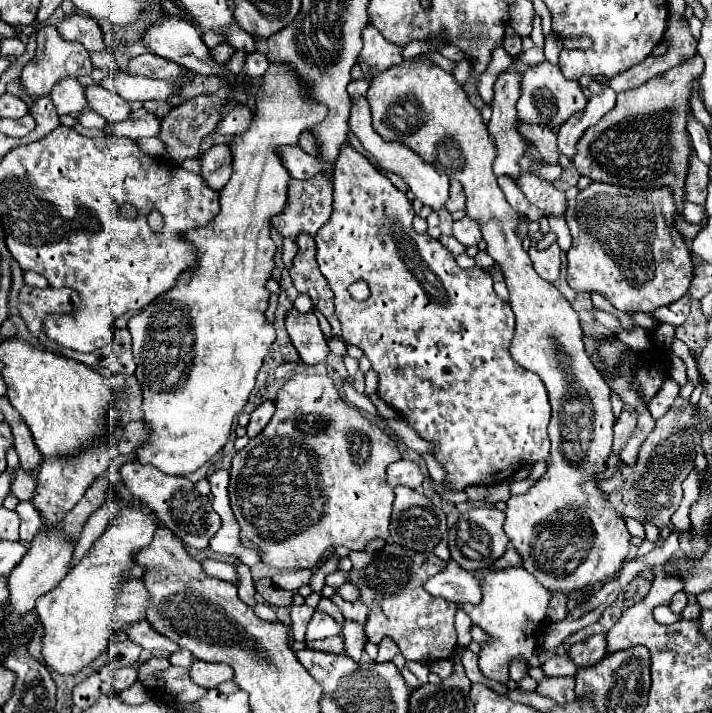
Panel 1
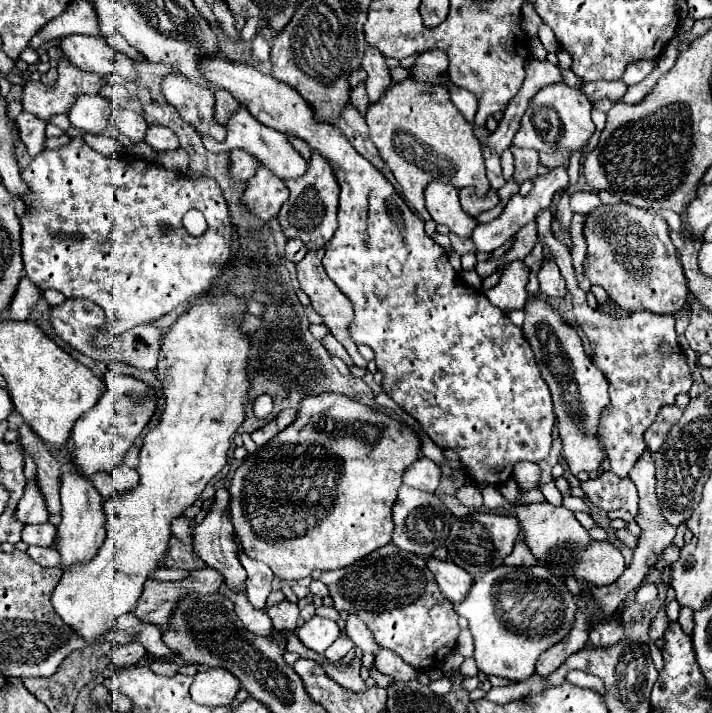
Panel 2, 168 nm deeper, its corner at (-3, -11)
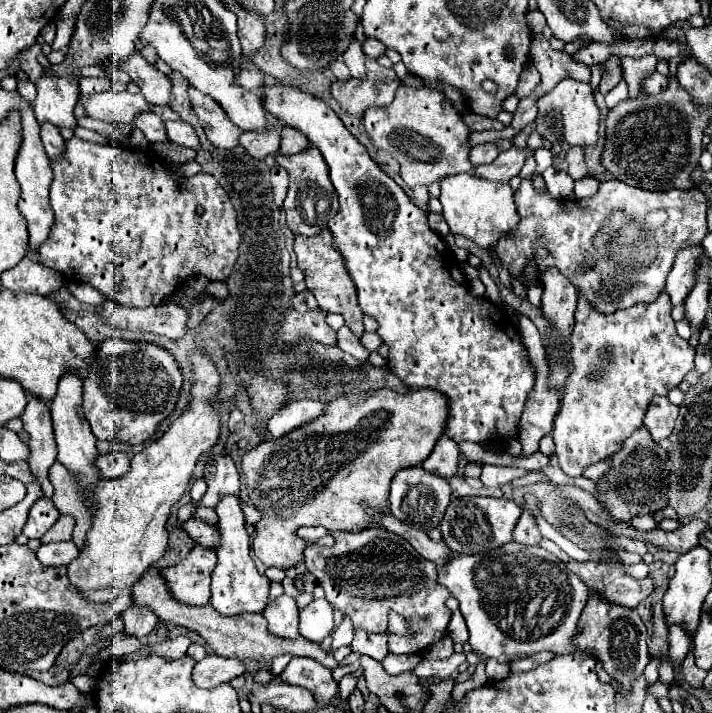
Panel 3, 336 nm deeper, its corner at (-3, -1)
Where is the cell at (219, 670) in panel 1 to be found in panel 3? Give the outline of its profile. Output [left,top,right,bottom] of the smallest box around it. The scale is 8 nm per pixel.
[192,654,244,690]

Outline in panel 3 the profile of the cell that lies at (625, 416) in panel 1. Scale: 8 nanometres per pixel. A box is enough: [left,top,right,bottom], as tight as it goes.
[554,292,694,478]

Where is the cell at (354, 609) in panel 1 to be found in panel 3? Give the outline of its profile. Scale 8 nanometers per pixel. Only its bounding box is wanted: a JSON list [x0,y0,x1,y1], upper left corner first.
[352,626,388,660]

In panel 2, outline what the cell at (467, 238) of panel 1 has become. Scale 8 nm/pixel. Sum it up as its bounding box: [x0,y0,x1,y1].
[472,168,568,254]

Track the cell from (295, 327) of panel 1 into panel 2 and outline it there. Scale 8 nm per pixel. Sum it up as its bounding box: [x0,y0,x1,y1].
[322,334,352,366]

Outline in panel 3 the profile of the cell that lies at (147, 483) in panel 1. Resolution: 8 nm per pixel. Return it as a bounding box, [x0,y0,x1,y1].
[96,452,130,478]

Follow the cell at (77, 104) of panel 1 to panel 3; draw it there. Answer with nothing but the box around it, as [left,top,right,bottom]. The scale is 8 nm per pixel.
[82,92,148,124]

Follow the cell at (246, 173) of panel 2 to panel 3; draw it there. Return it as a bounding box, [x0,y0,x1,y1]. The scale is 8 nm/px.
[240,114,282,160]

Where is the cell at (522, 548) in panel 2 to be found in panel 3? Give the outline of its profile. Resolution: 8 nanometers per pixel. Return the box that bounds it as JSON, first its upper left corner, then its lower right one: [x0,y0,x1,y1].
[512,510,542,546]

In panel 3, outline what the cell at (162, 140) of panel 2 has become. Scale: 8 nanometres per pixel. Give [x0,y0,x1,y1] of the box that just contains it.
[164,120,200,150]

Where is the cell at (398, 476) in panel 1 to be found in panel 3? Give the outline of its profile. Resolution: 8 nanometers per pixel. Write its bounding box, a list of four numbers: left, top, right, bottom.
[422,434,458,478]

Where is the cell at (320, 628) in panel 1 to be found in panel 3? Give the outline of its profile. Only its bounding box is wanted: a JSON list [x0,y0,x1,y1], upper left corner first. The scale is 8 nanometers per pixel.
[300,598,332,644]

